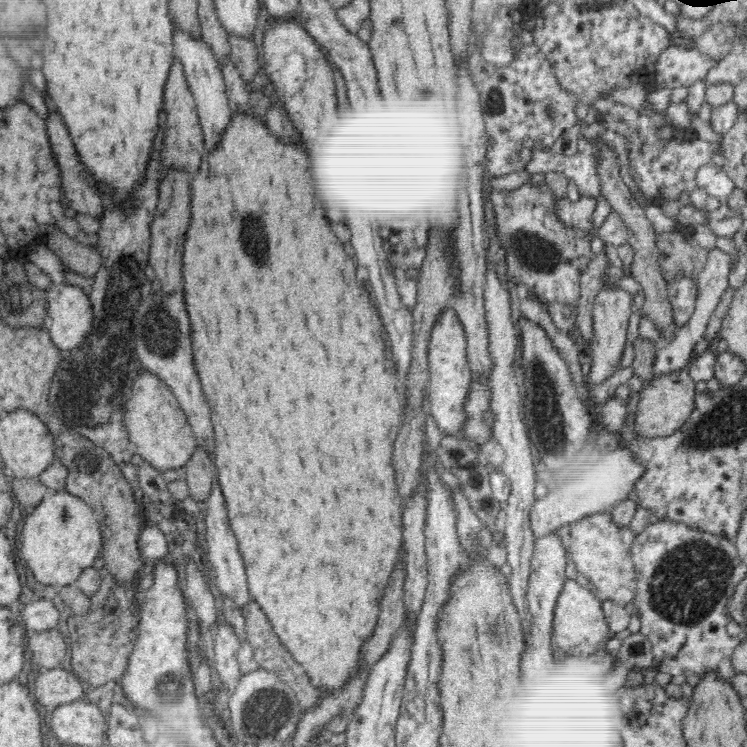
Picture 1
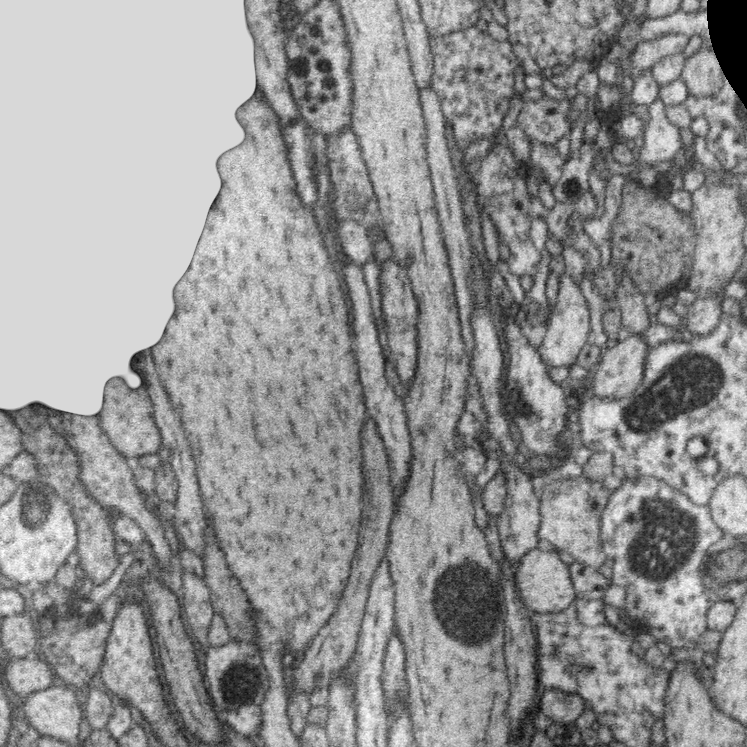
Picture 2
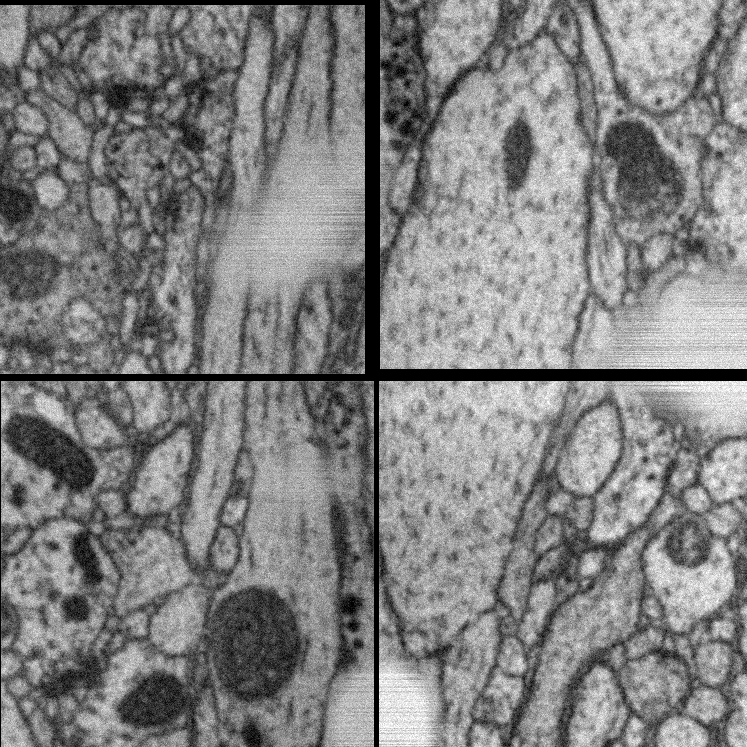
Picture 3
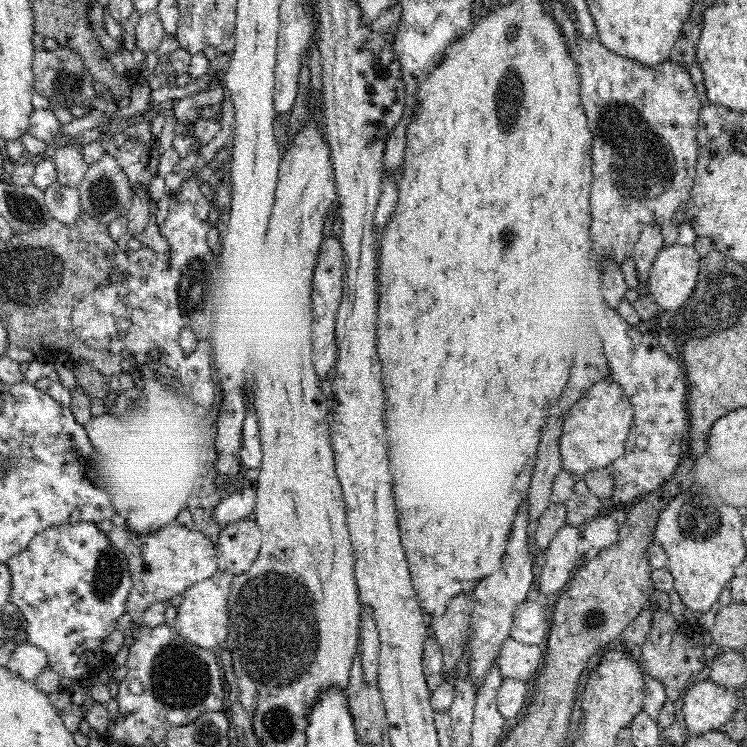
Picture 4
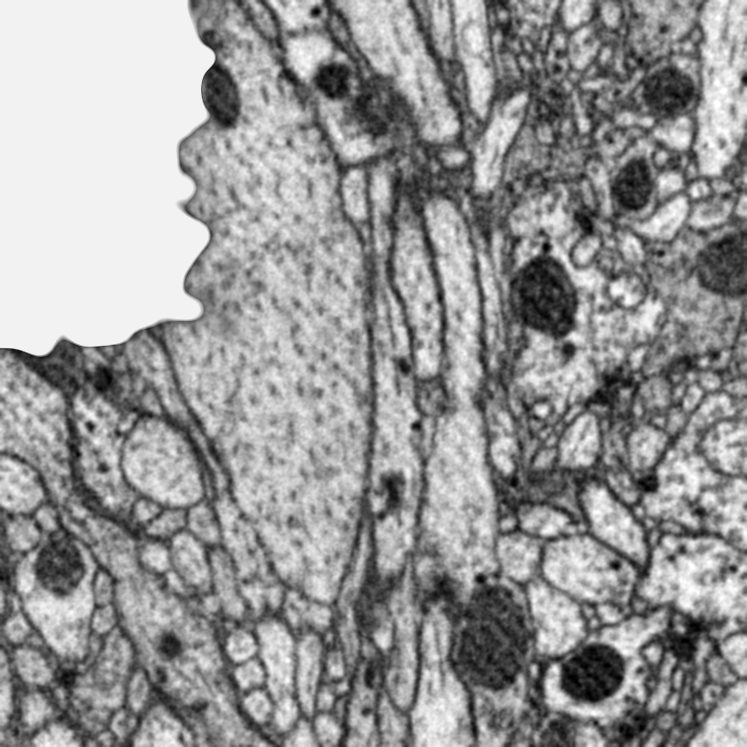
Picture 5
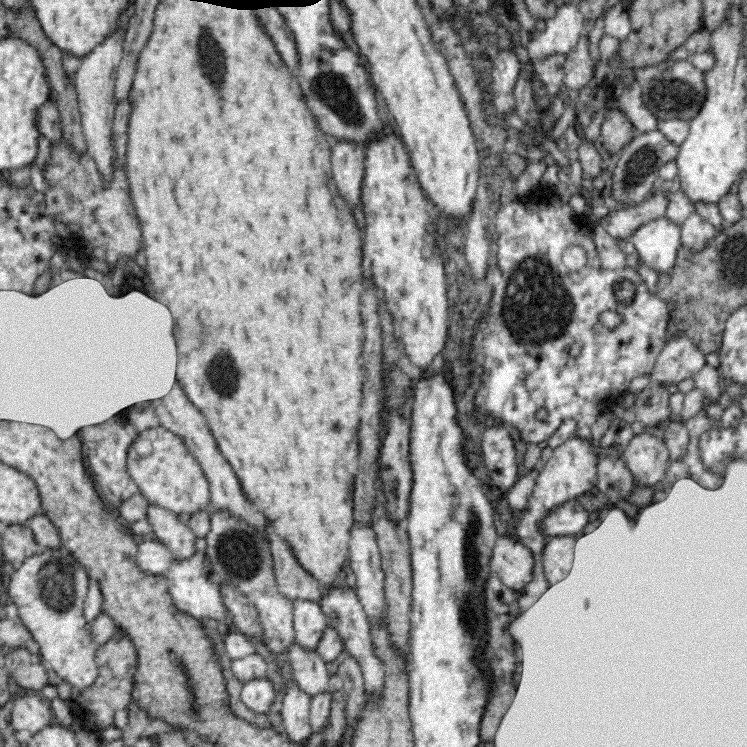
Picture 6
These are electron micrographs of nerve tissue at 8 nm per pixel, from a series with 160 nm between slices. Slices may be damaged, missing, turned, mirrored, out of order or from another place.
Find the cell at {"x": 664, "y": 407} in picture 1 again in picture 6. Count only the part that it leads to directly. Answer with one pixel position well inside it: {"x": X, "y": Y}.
{"x": 648, "y": 459}

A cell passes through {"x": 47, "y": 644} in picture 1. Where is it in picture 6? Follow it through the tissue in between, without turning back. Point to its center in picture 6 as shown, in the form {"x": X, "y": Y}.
{"x": 29, "y": 672}

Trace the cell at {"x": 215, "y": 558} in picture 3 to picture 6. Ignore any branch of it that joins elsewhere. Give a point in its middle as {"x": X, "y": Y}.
{"x": 511, "y": 562}

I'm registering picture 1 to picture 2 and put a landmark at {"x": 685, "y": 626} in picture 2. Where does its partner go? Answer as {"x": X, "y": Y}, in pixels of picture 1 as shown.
{"x": 710, "y": 667}

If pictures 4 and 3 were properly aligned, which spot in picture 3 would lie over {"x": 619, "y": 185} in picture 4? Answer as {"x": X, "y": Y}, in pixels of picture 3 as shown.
{"x": 630, "y": 209}

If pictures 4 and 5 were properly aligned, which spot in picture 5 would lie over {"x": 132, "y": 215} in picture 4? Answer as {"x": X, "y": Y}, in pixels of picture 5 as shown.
{"x": 610, "y": 215}

